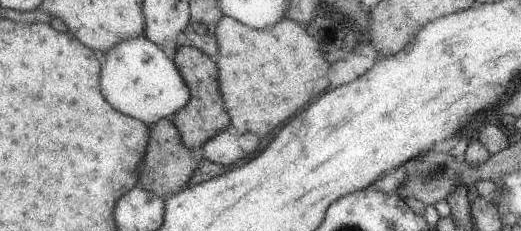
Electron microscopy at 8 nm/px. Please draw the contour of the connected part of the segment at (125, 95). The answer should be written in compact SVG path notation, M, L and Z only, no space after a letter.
M143 35L125 38L99 54L100 87L112 109L150 126L161 118L171 118L189 101L189 88L163 50Z

